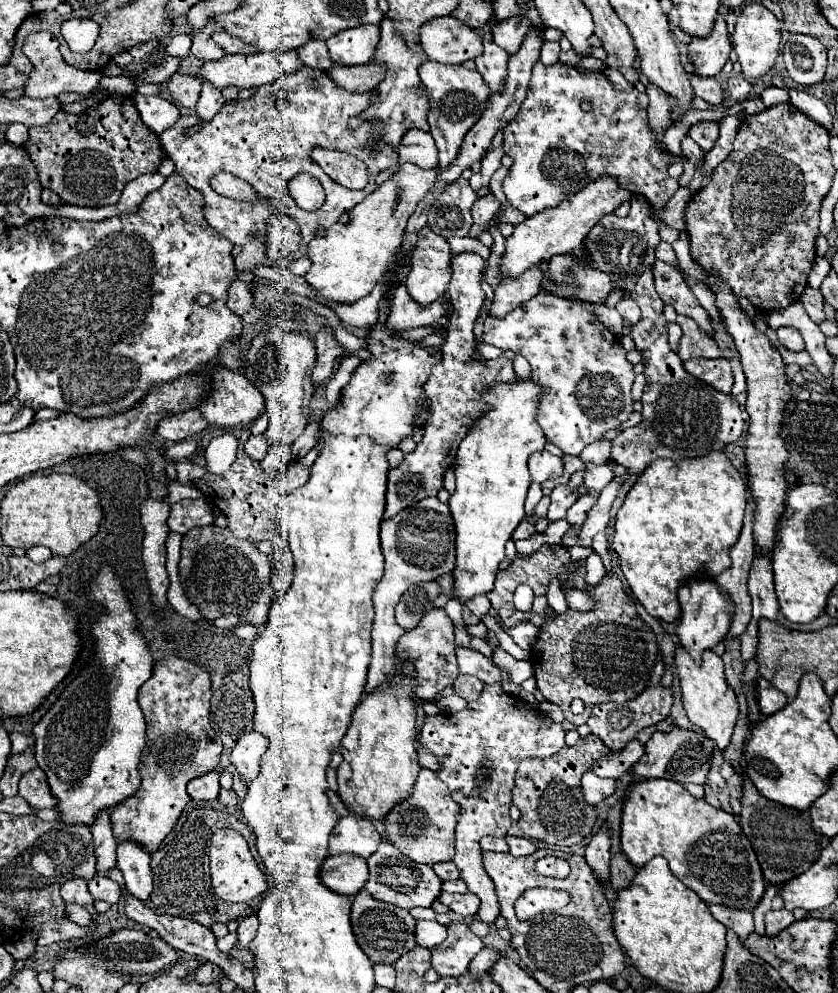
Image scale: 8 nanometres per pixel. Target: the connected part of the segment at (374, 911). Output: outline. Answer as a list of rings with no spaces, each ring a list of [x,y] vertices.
[[[361,889],[353,897],[351,925],[359,947],[365,951],[371,963],[395,963],[401,955],[405,955],[417,945],[415,919],[411,917],[411,913],[393,903],[381,903],[379,899],[373,899],[365,889]]]

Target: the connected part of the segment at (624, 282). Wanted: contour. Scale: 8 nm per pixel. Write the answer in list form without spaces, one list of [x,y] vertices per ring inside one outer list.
[[[633,195],[629,215],[623,219],[613,213],[601,217],[599,223],[591,227],[589,239],[585,239],[583,249],[591,265],[605,271],[611,277],[613,287],[623,291],[633,291],[641,273],[655,263],[655,247],[659,241],[661,237],[659,237],[657,223],[649,215],[649,201],[643,199],[641,195]]]

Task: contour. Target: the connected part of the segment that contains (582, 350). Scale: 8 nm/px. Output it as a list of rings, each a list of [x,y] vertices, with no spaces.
[[[537,293],[501,319],[489,315],[483,341],[527,357],[533,369],[531,379],[547,385],[539,403],[537,423],[563,453],[579,455],[607,431],[619,429],[633,413],[633,363],[627,361],[627,351],[617,335],[577,301]]]

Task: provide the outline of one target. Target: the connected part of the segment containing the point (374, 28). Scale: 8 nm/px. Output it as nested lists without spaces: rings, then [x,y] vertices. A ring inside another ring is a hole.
[[[379,25],[353,27],[327,39],[329,57],[339,65],[361,65],[373,59],[379,43]]]

